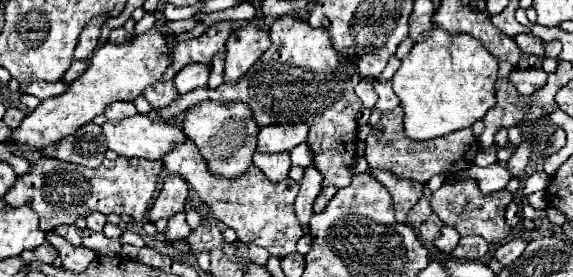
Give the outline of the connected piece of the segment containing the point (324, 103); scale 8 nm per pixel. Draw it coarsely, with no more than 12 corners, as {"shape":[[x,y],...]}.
{"shape":[[276,18],[242,80],[196,88],[248,104],[260,126],[306,122],[324,186],[348,186],[362,102],[326,28]]}

